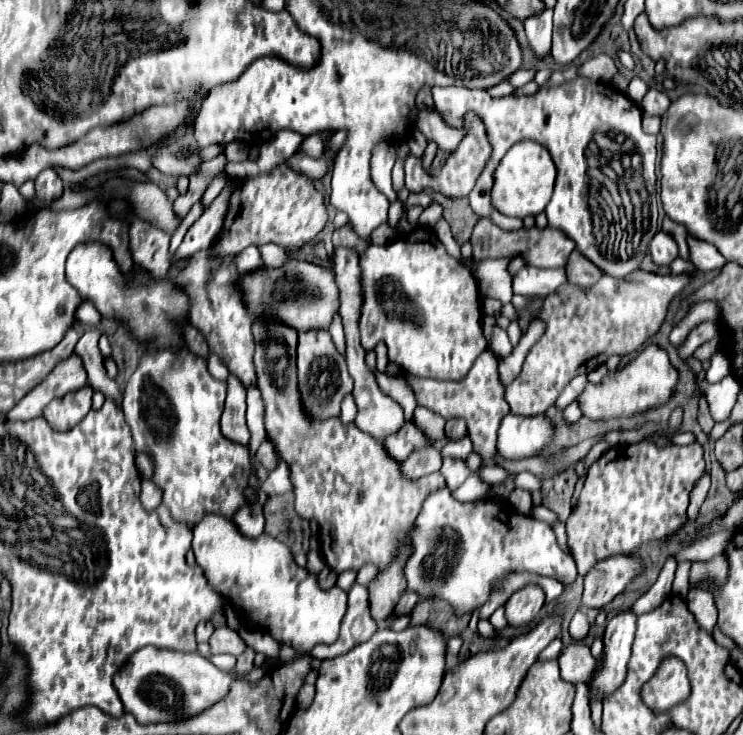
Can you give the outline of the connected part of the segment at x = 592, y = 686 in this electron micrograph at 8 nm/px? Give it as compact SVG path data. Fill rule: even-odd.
M623 610L607 622L605 628L605 666L599 668L589 682L589 698L611 694L627 674L627 662L631 656L631 646L635 640L637 616L631 610Z

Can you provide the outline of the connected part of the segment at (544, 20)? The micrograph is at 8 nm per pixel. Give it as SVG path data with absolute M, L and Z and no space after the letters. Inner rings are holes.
M545 8L541 14L529 16L523 20L529 46L539 58L543 58L551 50L551 16L553 16L553 10Z

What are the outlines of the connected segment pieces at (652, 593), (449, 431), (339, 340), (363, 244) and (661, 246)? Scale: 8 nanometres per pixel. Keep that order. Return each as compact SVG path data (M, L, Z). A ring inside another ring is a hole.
M673 558L667 560L667 564L663 566L657 582L631 606L635 610L635 614L641 616L649 610L655 610L671 594L671 584L673 584L673 578L675 578L675 566L677 566L677 562Z
M451 418L451 420L447 420L447 424L445 424L445 434L447 434L447 438L451 438L451 440L463 438L463 436L467 434L465 420L463 420L463 418Z
M337 313L333 316L333 321L329 327L329 333L331 334L332 340L337 348L337 351L345 356L346 344L345 334L343 330L342 320L340 315Z
M347 224L347 226L343 226L343 228L339 228L339 230L333 232L333 246L335 246L335 248L337 248L337 246L351 248L351 250L357 252L357 256L361 256L361 254L371 246L371 240L369 240L369 238L367 238L367 240L357 238L353 226Z
M657 232L649 244L649 252L651 252L651 260L655 264L669 266L677 258L677 244L675 244L673 236L669 236L665 232Z

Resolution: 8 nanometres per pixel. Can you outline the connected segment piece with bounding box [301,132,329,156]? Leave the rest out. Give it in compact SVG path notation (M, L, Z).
M319 132L319 134L315 134L315 136L309 136L309 138L305 138L305 142L303 142L301 150L303 150L303 152L307 152L309 156L319 156L321 140L325 140L327 136L329 136L329 132Z

